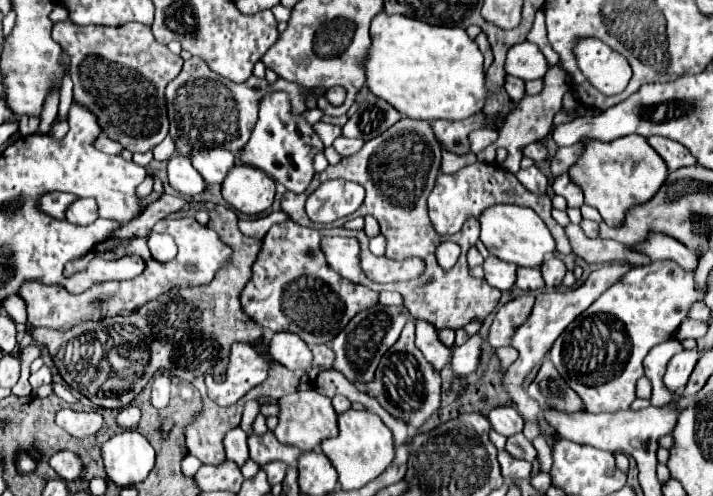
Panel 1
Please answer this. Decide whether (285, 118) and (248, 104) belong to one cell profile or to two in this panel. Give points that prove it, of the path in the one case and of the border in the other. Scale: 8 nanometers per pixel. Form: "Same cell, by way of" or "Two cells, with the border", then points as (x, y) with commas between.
Two cells, with the border (251, 135), (258, 121), (258, 102), (268, 92), (276, 92), (276, 90), (288, 92), (291, 103), (293, 103), (294, 114), (303, 114)

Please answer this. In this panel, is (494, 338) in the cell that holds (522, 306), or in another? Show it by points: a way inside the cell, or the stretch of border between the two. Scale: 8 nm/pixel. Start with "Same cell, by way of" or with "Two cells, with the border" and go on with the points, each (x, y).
Same cell, by way of (505, 320)

